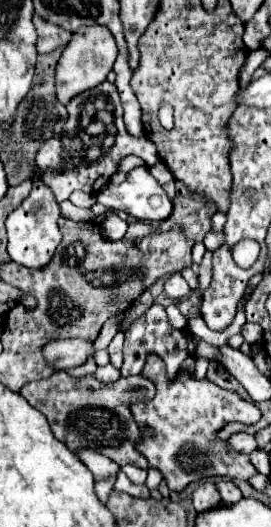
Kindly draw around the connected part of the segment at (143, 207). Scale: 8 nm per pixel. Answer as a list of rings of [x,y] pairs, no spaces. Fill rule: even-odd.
[[[136,167],[120,185],[107,185],[96,194],[97,202],[126,211],[138,221],[164,221],[172,213],[172,201],[146,167]]]

